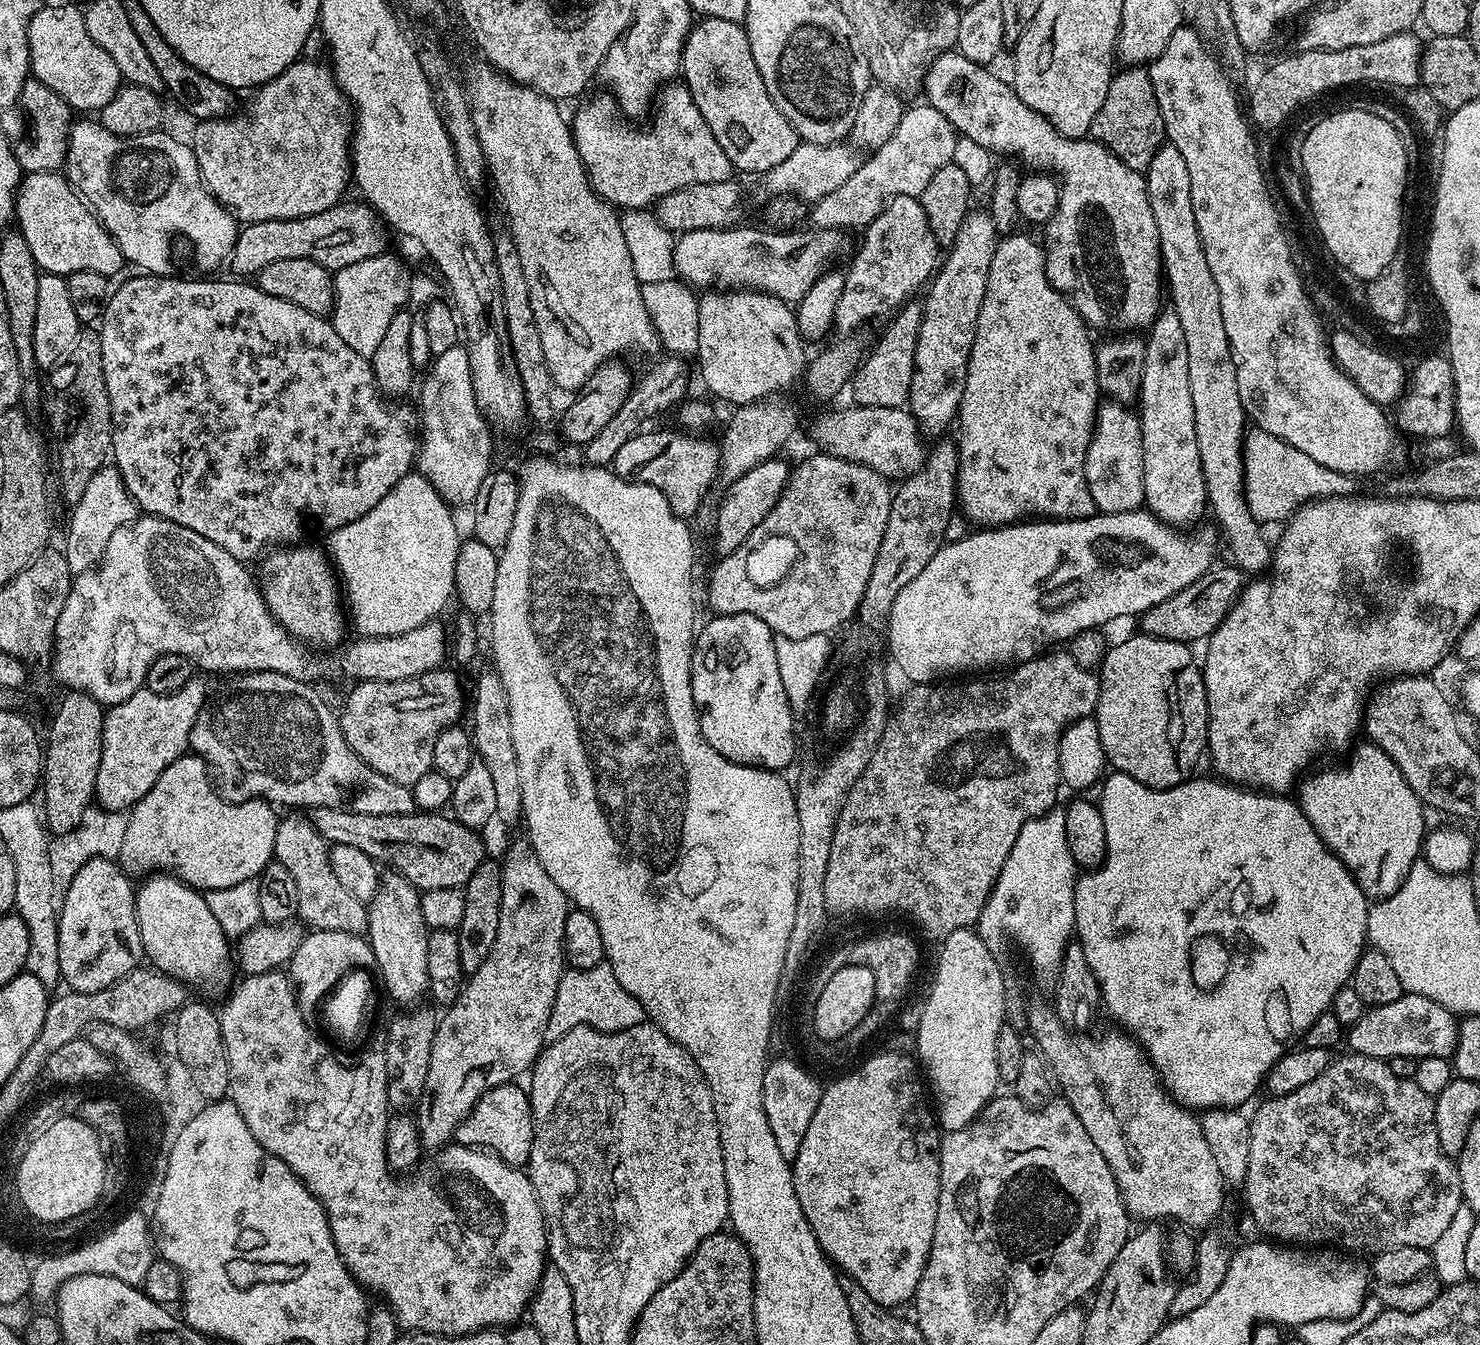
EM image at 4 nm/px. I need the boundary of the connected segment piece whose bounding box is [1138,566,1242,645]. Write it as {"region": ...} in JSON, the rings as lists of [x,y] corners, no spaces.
{"region":[[[1235,566],[1227,567],[1209,568],[1206,574],[1202,574],[1202,578],[1190,582],[1186,590],[1178,590],[1178,594],[1166,598],[1166,602],[1158,602],[1158,606],[1146,610],[1138,620],[1138,624],[1144,627],[1141,628],[1143,635],[1166,638],[1187,645],[1191,645],[1192,640],[1207,641],[1213,630],[1222,622],[1222,618],[1226,618],[1226,614],[1236,603],[1242,587],[1241,570]]]}

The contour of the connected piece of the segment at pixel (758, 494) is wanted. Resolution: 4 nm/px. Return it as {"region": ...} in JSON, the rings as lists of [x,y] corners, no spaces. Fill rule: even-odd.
{"region":[[[780,458],[764,459],[756,468],[727,485],[728,493],[721,498],[720,509],[716,512],[716,548],[721,557],[738,550],[738,546],[742,546],[746,538],[750,538],[754,526],[758,526],[758,522],[762,522],[762,518],[766,518],[766,514],[774,510],[778,498],[784,493],[790,475],[790,464],[776,459]]]}

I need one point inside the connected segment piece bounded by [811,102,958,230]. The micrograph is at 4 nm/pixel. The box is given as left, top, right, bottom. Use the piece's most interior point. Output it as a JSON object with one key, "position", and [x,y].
{"position":[925,141]}

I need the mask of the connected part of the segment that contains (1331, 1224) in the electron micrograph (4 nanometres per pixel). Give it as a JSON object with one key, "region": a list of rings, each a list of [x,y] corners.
{"region":[[[1347,1055],[1341,1060],[1333,1059],[1329,1067],[1318,1074],[1312,1082],[1299,1086],[1298,1090],[1285,1096],[1268,1098],[1256,1113],[1251,1113],[1250,1166],[1246,1170],[1246,1178],[1242,1185],[1244,1200],[1248,1203],[1247,1215],[1252,1216],[1265,1237],[1276,1242],[1287,1242],[1292,1246],[1335,1246],[1352,1254],[1360,1254],[1356,1252],[1379,1254],[1388,1248],[1402,1246],[1431,1250],[1438,1242],[1438,1238],[1445,1233],[1454,1214],[1457,1214],[1462,1207],[1460,1169],[1457,1161],[1442,1150],[1438,1142],[1438,1126],[1434,1126],[1436,1101],[1416,1085],[1413,1079],[1395,1077],[1387,1062],[1375,1060],[1373,1056]]]}

